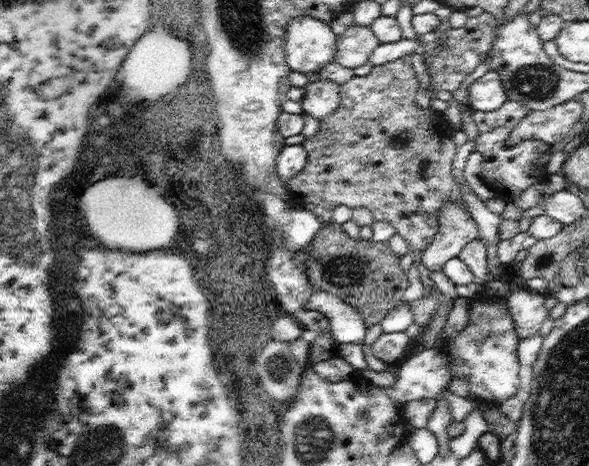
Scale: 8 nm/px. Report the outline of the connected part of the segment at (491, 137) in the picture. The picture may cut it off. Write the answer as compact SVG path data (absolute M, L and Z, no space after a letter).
M506 101L500 109L496 111L476 111L472 113L472 119L478 129L478 139L474 141L474 151L482 153L482 163L480 163L480 179L484 181L486 187L498 191L498 199L504 203L512 203L516 195L520 195L524 189L544 183L548 179L546 173L546 163L550 155L554 153L556 147L550 147L548 143L540 141L520 141L516 145L508 145L508 137L512 129L528 115L528 111L520 103L510 103Z

